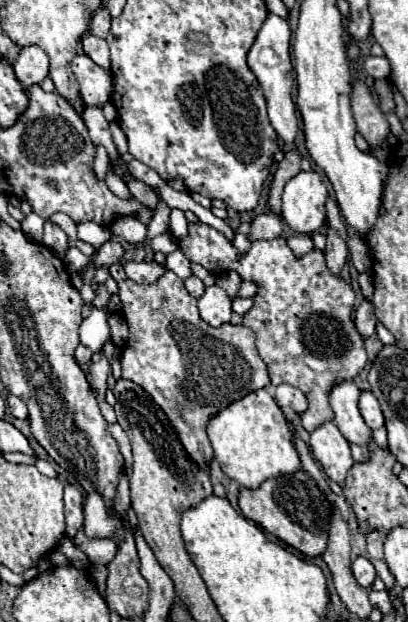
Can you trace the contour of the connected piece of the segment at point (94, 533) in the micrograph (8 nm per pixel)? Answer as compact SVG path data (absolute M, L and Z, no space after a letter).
M99 492L89 494L85 504L85 534L89 538L113 538L123 522L109 516L103 496Z

